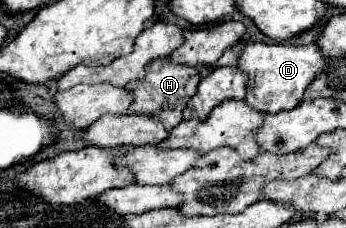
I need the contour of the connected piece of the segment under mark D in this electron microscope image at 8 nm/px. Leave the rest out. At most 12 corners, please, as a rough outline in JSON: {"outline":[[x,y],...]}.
{"outline":[[249,43],[237,67],[263,113],[297,107],[325,67],[317,45]]}

